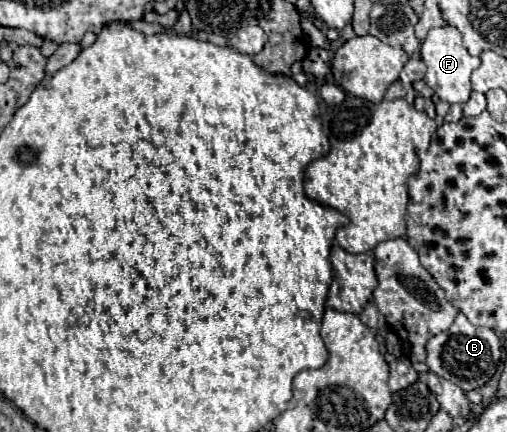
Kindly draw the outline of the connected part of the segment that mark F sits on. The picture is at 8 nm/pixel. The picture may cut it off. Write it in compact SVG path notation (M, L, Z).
M443 25L439 29L431 29L427 39L421 45L421 59L427 65L425 83L439 95L445 103L465 103L471 95L471 73L479 67L479 57L471 57L463 45L461 33L451 27Z

